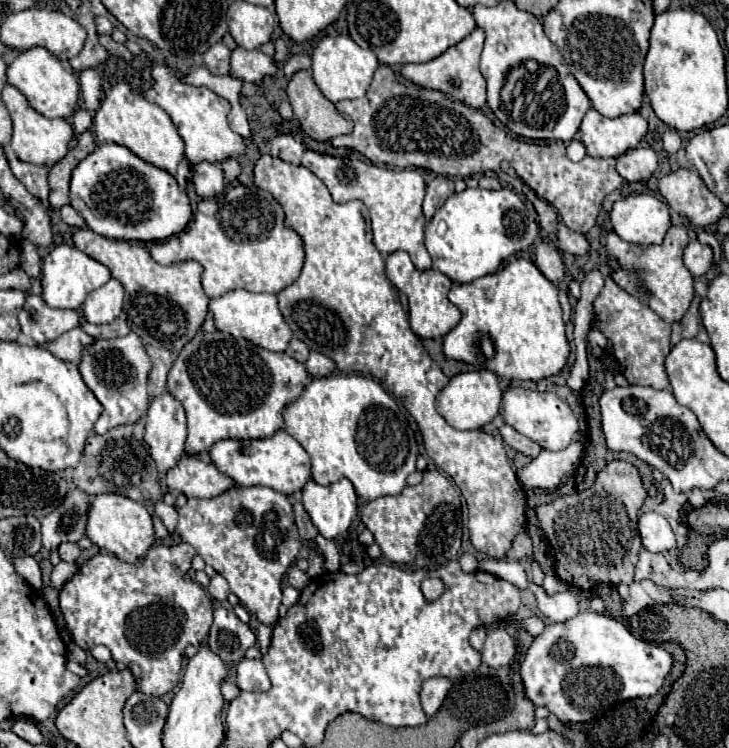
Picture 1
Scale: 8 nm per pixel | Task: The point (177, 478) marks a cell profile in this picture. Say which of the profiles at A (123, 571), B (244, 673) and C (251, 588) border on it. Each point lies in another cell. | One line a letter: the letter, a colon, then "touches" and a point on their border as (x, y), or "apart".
A: apart
B: apart
C: touches (211, 496)

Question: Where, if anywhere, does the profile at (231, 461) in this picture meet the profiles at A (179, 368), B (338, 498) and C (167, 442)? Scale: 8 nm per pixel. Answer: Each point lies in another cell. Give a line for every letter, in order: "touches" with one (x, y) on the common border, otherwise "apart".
A: touches (246, 439)
B: touches (305, 485)
C: apart

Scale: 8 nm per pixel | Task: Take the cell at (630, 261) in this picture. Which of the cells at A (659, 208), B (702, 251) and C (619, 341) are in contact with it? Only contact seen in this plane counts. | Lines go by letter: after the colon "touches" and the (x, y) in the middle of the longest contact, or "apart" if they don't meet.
A: touches (637, 243)
B: touches (683, 261)
C: touches (639, 300)

